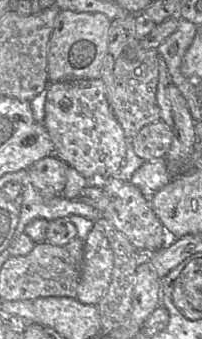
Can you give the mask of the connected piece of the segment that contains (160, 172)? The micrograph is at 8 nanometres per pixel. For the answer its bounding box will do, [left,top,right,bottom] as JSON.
[130,158,172,202]

